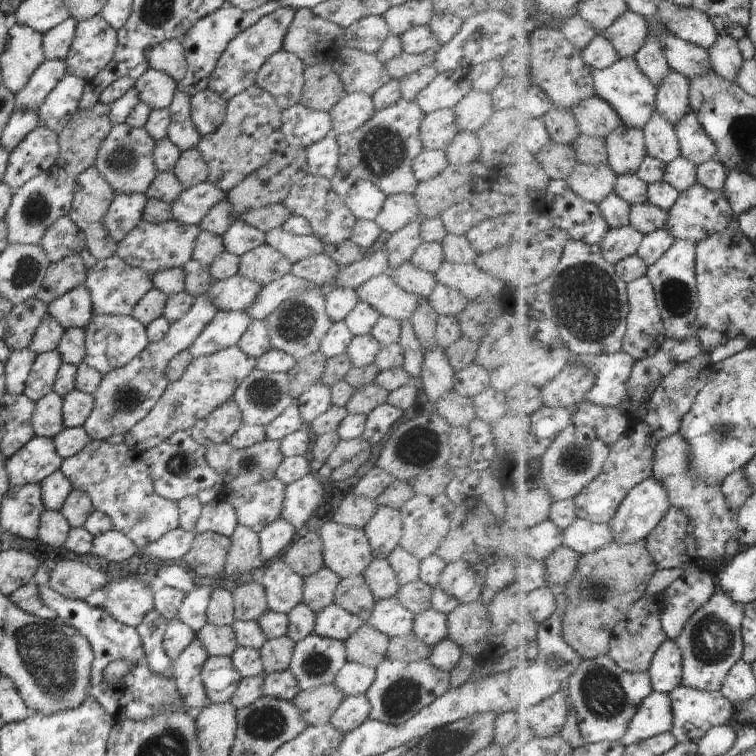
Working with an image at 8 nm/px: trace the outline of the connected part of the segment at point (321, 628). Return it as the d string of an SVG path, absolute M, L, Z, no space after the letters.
M332 603L316 613L314 634L346 642L354 632L358 632L364 620L346 612L342 606Z

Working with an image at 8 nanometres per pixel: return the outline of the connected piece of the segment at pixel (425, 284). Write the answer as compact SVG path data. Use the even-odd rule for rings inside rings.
M406 262L398 268L391 268L387 273L392 274L392 280L400 288L404 288L406 292L422 298L428 299L437 283L434 274L416 268L411 262Z

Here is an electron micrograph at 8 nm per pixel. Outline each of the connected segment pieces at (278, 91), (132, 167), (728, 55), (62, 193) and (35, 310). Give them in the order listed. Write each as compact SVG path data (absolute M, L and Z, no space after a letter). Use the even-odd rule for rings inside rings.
M287 50L271 54L256 73L255 84L270 93L280 110L300 102L304 92L305 64Z
M125 122L113 126L102 141L94 160L94 168L106 179L115 194L145 194L150 183L156 178L153 150L156 141L142 128L130 128Z
M721 36L710 54L714 70L724 78L737 82L745 62L740 41L734 36Z
M55 164L15 190L10 208L3 218L6 220L6 240L8 240L8 244L39 245L40 240L46 234L46 230L50 226L54 226L56 220L60 220L62 216L68 214L75 186L75 179Z
M36 297L13 306L6 318L3 336L11 351L25 349L32 342L36 329L47 313L47 304Z

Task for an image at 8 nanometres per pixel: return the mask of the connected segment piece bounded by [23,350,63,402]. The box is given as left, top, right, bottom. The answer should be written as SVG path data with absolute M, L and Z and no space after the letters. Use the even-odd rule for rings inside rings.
M57 350L37 354L23 392L26 398L38 402L39 398L44 398L52 391L62 365L63 362Z

